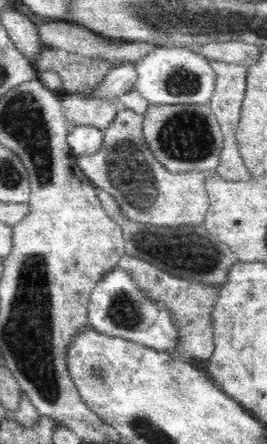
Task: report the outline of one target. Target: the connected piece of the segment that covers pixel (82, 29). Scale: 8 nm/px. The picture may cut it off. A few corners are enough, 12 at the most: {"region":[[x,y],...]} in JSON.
{"region":[[56,19],[38,24],[40,42],[112,66],[134,63],[160,45],[117,43]]}

